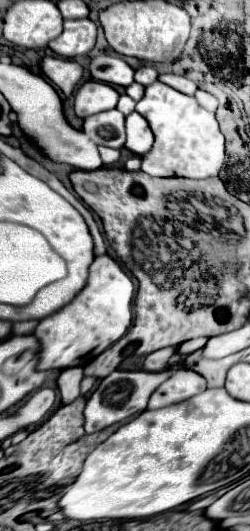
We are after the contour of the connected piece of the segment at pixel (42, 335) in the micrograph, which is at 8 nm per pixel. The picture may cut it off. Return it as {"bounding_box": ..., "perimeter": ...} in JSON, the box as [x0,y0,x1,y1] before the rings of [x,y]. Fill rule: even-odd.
{"bounding_box":[35,255,135,369],"perimeter":[[[97,255],[91,269],[87,287],[63,309],[45,317],[35,327],[35,339],[39,341],[37,351],[37,369],[69,369],[85,367],[87,361],[97,357],[101,351],[119,341],[133,321],[133,295],[135,287],[131,277],[121,269],[121,265],[111,255]]]}

